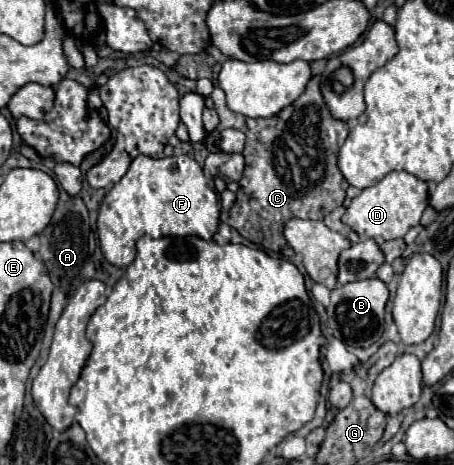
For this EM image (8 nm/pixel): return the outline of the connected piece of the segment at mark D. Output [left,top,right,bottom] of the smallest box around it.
[342,172,428,240]

